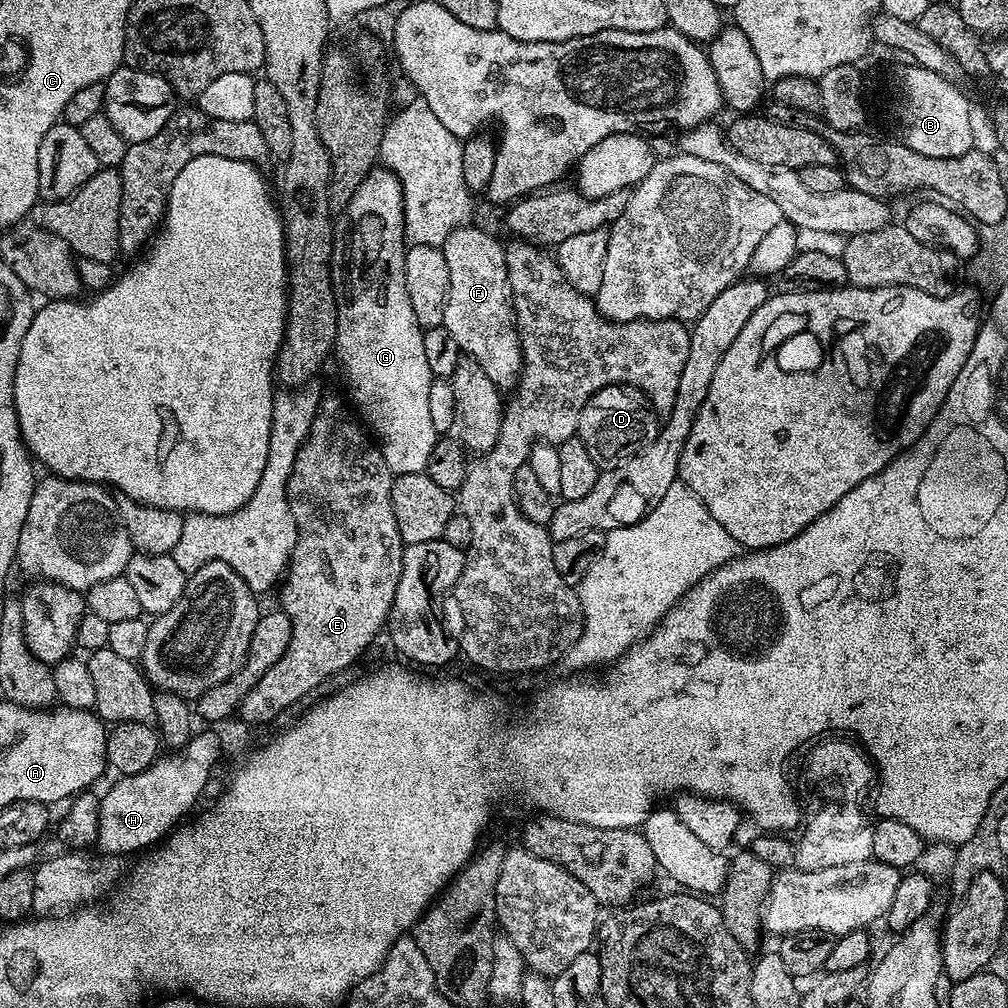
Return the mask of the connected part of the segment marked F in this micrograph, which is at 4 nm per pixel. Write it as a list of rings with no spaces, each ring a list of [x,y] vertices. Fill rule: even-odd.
[[[472,227],[455,228],[450,238],[446,238],[442,245],[446,266],[450,266],[450,290],[444,307],[443,326],[450,332],[450,337],[454,338],[461,353],[476,360],[478,366],[486,370],[490,382],[508,390],[519,381],[520,369],[524,367],[524,355],[520,349],[520,335],[516,329],[516,311],[512,309],[512,291],[506,274],[505,245],[499,244],[490,233]]]

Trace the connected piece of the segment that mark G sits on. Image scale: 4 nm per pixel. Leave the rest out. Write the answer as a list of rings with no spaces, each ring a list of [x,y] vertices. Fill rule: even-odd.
[[[350,236],[352,246],[352,261],[348,264],[348,297],[336,301],[336,354],[340,356],[339,367],[350,378],[350,387],[354,389],[355,401],[362,405],[366,418],[372,422],[374,430],[372,436],[384,455],[384,461],[393,477],[402,474],[414,474],[423,472],[430,462],[430,454],[434,450],[438,435],[430,420],[430,386],[434,379],[430,365],[426,358],[423,336],[425,329],[421,328],[418,318],[414,318],[414,306],[410,306],[410,294],[406,294],[406,241],[404,236]]]

